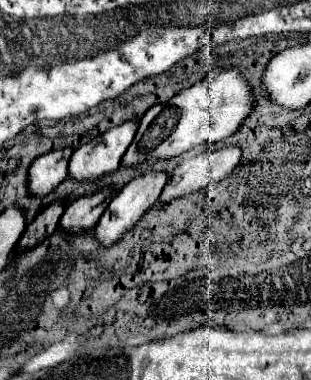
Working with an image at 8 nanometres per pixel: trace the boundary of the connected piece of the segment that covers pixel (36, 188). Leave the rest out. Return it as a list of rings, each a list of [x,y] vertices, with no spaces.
[[[72,148],[64,150],[52,150],[44,156],[38,156],[28,172],[28,194],[34,198],[44,198],[46,194],[54,192],[54,188],[64,182],[68,160],[70,160]]]

